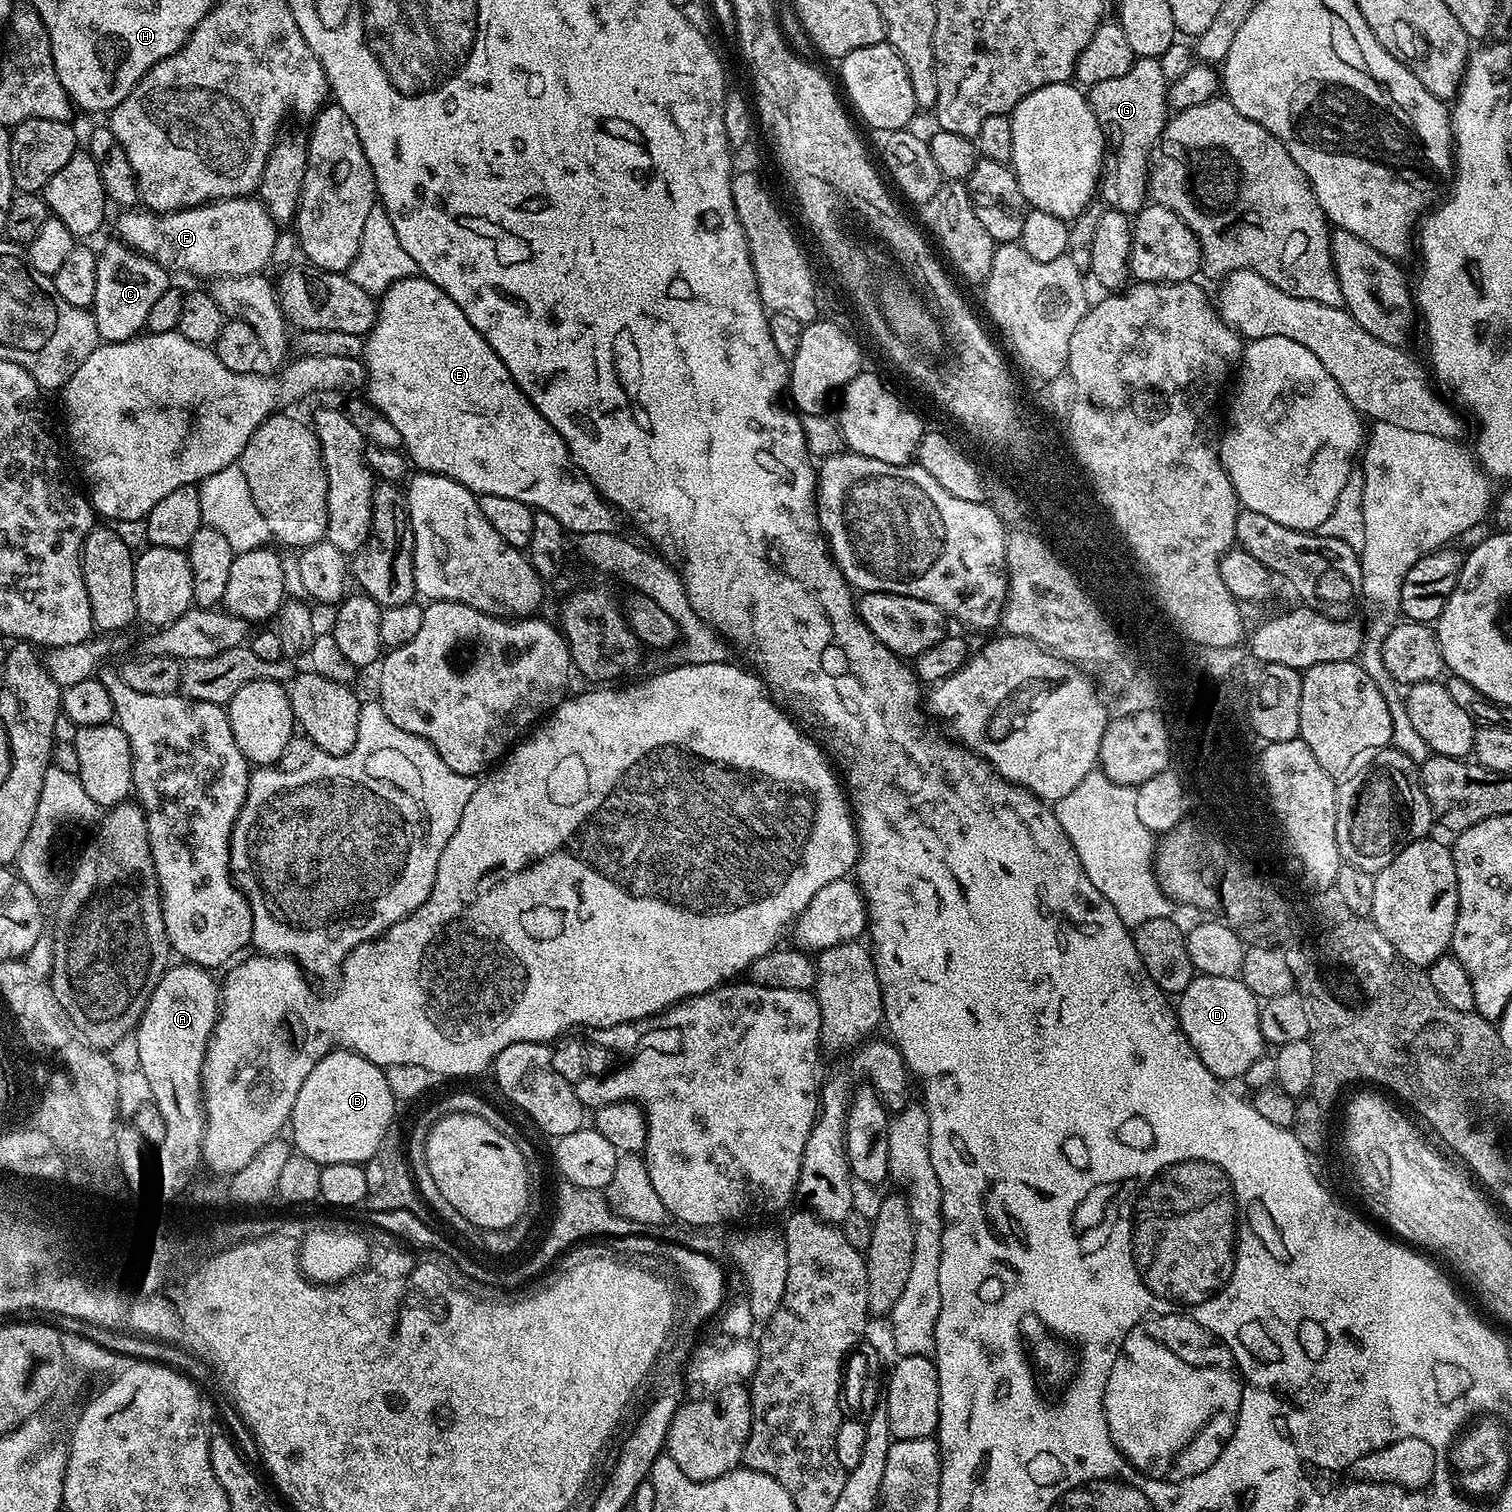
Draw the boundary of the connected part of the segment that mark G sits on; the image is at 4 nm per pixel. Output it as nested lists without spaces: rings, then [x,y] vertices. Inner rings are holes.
[[[1141,56],[1133,59],[1126,74],[1093,84],[1087,93],[1088,103],[1100,123],[1100,129],[1104,131],[1106,141],[1104,171],[1100,173],[1098,196],[1113,212],[1135,214],[1149,199],[1148,166],[1152,151],[1159,144],[1162,130],[1170,119],[1169,83],[1162,74],[1159,59]]]

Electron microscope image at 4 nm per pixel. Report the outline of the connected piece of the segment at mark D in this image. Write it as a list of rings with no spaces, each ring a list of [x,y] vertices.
[[[1197,975],[1186,986],[1184,992],[1179,993],[1178,1015],[1180,1018],[1180,1030],[1186,1034],[1190,1046],[1202,1058],[1206,1070],[1225,1082],[1243,1077],[1244,1072],[1253,1062],[1258,1062],[1260,1056],[1265,1055],[1266,1041],[1262,1038],[1260,1029],[1260,1004],[1258,998],[1244,984],[1243,980],[1231,976],[1230,978],[1214,978],[1213,976]]]

